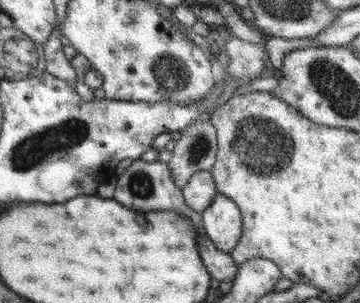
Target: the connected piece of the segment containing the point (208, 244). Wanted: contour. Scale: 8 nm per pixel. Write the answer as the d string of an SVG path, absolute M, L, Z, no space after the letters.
M198 234L197 247L200 258L211 278L216 278L218 281L233 280L238 272L239 265L234 262L230 253L218 250L206 235Z

